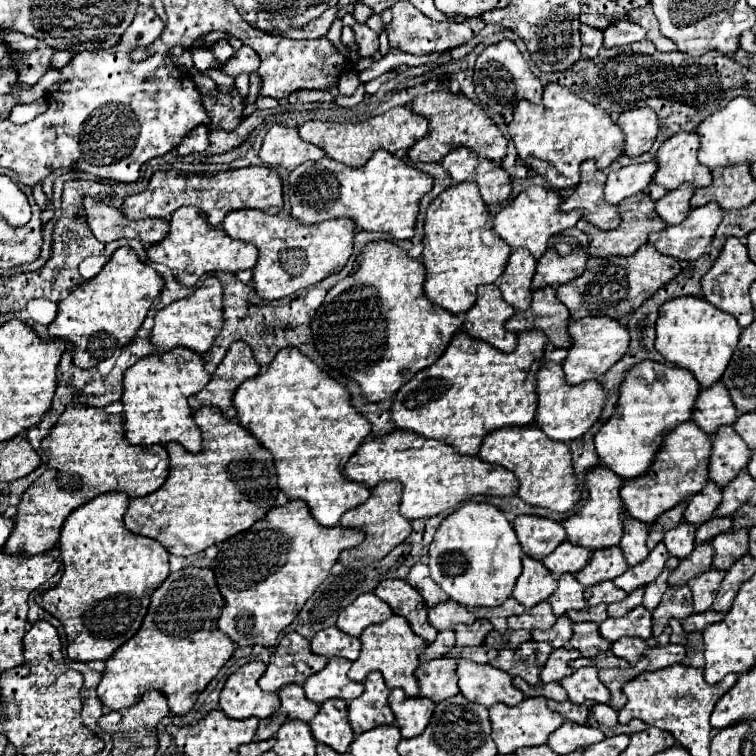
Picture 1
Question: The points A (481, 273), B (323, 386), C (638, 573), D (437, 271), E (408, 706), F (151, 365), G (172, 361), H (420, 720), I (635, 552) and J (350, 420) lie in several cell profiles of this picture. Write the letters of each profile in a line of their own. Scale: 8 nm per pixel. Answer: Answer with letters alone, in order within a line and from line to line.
A D
B J
C
E H
F G
I

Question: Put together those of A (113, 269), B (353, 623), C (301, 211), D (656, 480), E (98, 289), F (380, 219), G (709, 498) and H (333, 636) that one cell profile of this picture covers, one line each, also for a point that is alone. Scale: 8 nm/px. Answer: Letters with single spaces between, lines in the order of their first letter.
A E
B
C F
D
G
H

